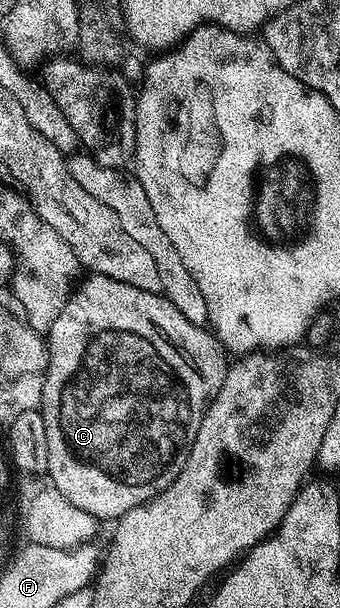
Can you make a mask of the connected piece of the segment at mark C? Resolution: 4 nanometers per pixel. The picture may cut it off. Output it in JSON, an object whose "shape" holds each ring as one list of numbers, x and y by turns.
{"shape":[[96,274,86,275,86,280,82,279,80,283,73,289,73,293,69,296,67,306,63,306,63,314,59,314,59,318,55,318,55,326,51,326,51,330,47,333,47,347,49,349,49,365,45,371,45,381,43,382,43,394,41,395,41,407,40,412,45,419,45,425,47,426,47,454,49,455,49,470,47,473,48,479,51,478,52,487,59,489,63,495,66,496,68,502,74,503,80,510,88,512,95,517,98,521,110,522,116,521,123,514,127,514,127,510,131,510,135,506,145,504,152,496,157,496,167,486,171,486,171,482,175,482,175,478,183,470,183,466,187,462,189,457,189,451,191,446,195,442,195,434,199,434,199,426,203,422,205,417,205,410,209,406,210,400,213,395,221,389,221,383,225,377,225,370,227,367,226,349,223,347,220,340,208,327,196,324,195,322,187,322,187,318,183,318,183,314,179,314,179,310,175,310,175,306,170,300,165,299,164,295,147,292,145,290,139,290,135,286,127,286,127,282,115,282,115,278,107,278,106,276,98,276]]}

